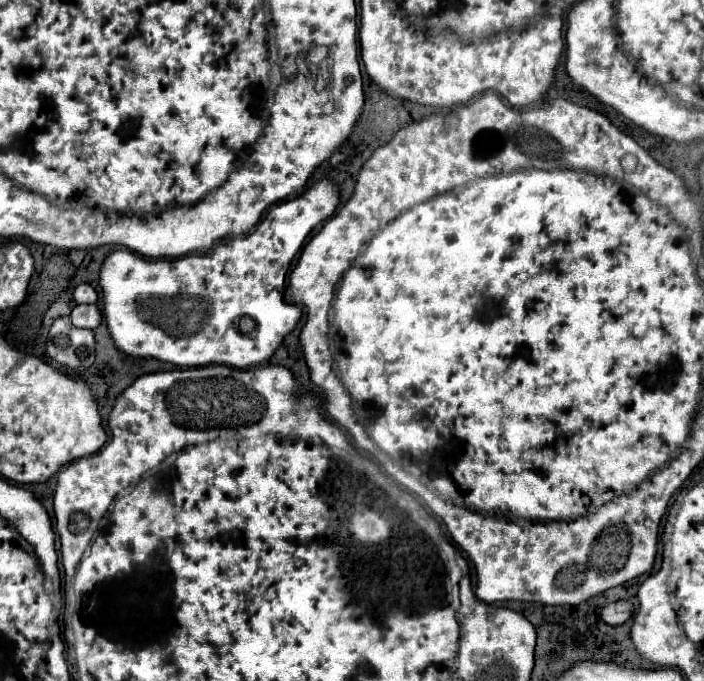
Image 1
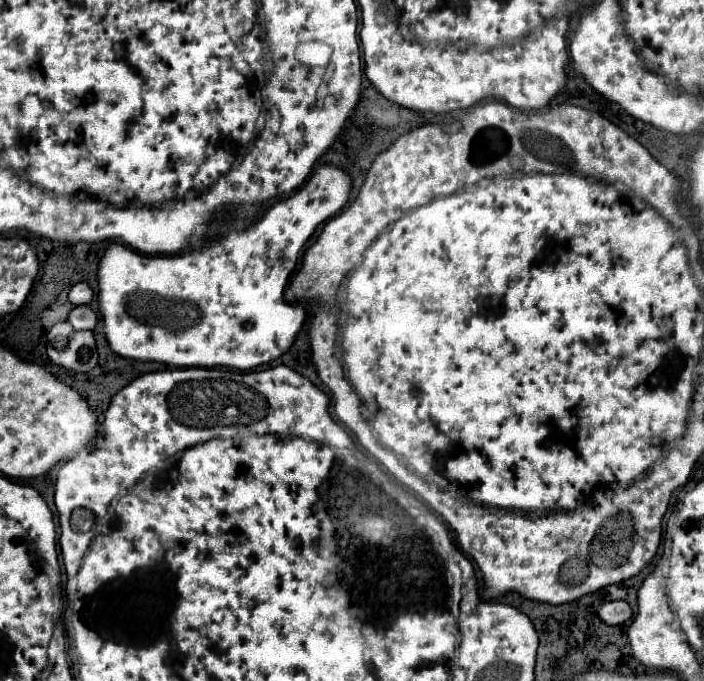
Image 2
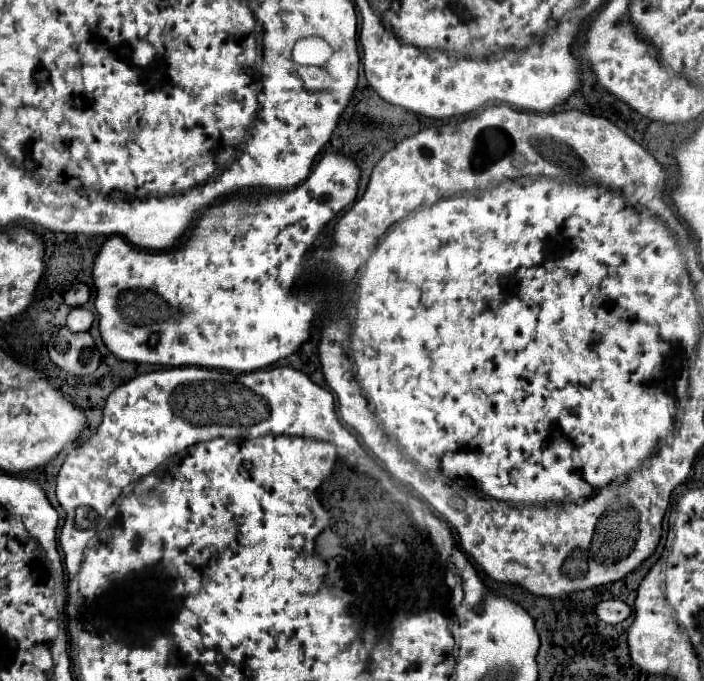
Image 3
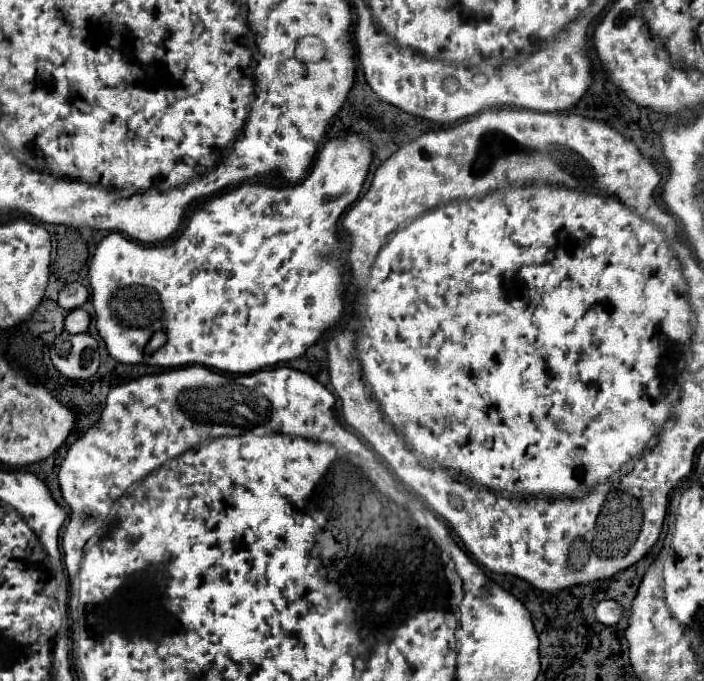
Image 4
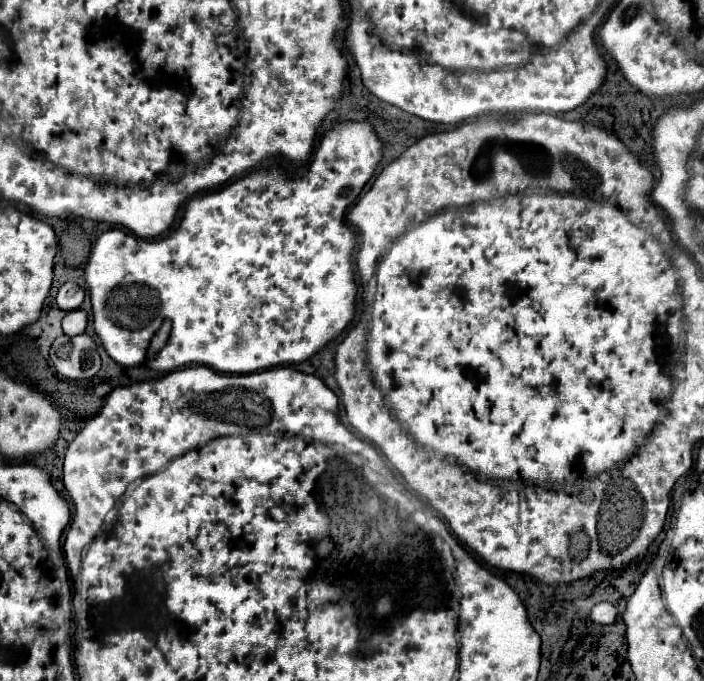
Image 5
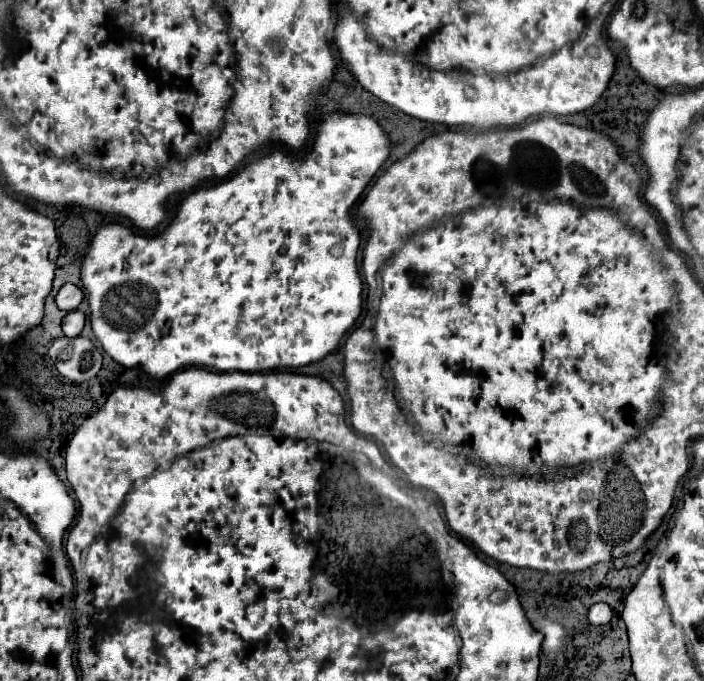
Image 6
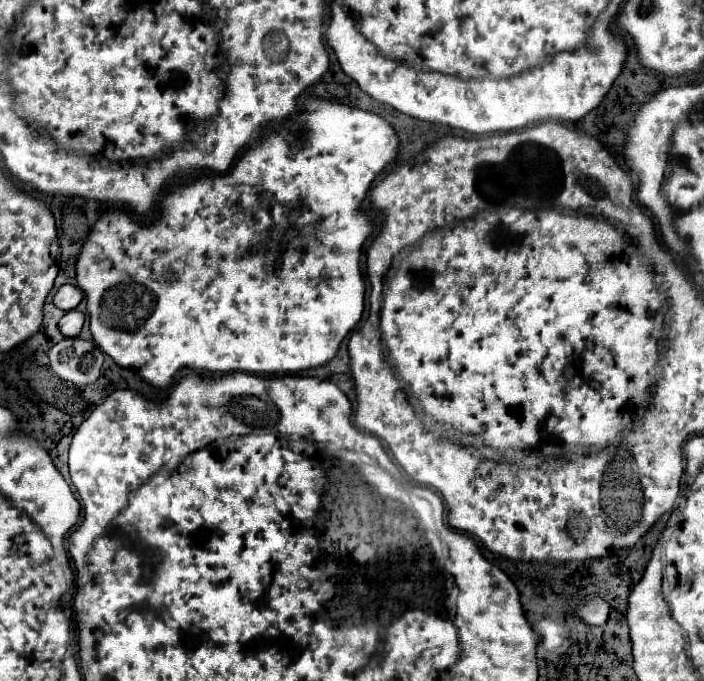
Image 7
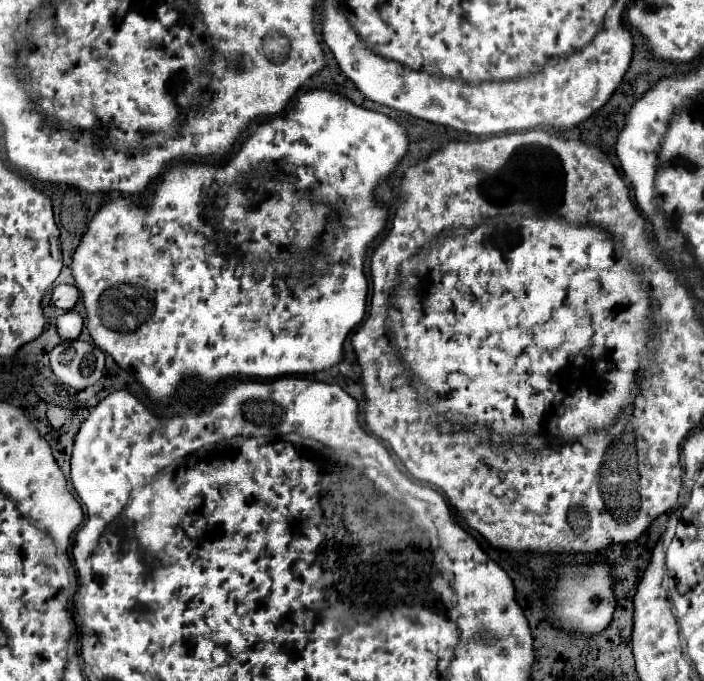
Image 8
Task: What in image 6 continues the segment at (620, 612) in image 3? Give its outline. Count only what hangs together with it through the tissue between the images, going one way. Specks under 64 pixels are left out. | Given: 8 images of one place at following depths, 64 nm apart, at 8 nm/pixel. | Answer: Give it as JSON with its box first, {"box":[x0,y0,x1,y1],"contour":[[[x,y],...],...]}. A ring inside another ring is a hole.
{"box":[588,604,612,624],"contour":[[[594,604],[588,608],[590,624],[608,624],[612,618],[612,610],[608,604]]]}

